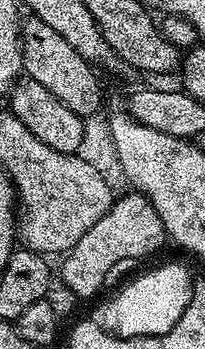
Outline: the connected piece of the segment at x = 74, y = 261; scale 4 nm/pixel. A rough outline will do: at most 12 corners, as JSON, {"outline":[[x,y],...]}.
{"outline":[[137,191],[114,204],[61,258],[62,281],[94,297],[121,261],[167,244]]}

